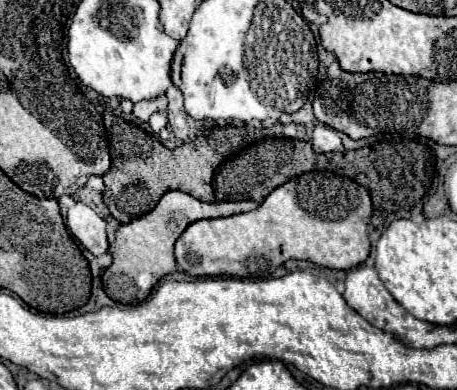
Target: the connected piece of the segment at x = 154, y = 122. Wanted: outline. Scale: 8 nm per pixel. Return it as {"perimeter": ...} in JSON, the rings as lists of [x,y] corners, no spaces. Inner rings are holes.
{"perimeter":[[[166,112],[154,113],[148,121],[148,124],[155,134],[158,134],[168,124],[168,117]]]}

